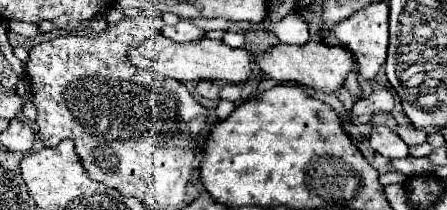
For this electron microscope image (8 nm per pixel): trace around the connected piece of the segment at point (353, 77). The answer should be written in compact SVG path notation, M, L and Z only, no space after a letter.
M355 62L355 68L353 68L353 70L347 74L347 78L345 78L345 88L347 88L355 98L361 98L363 92L361 92L359 82L357 82L357 70L359 70L359 66L357 66L357 62Z

